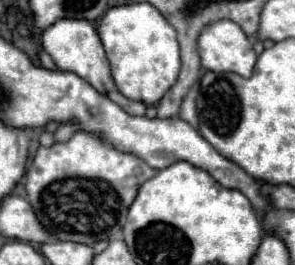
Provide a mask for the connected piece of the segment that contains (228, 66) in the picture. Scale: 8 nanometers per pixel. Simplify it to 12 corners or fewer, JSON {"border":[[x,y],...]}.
{"border":[[230,19],[200,33],[206,71],[252,75],[258,59]]}

